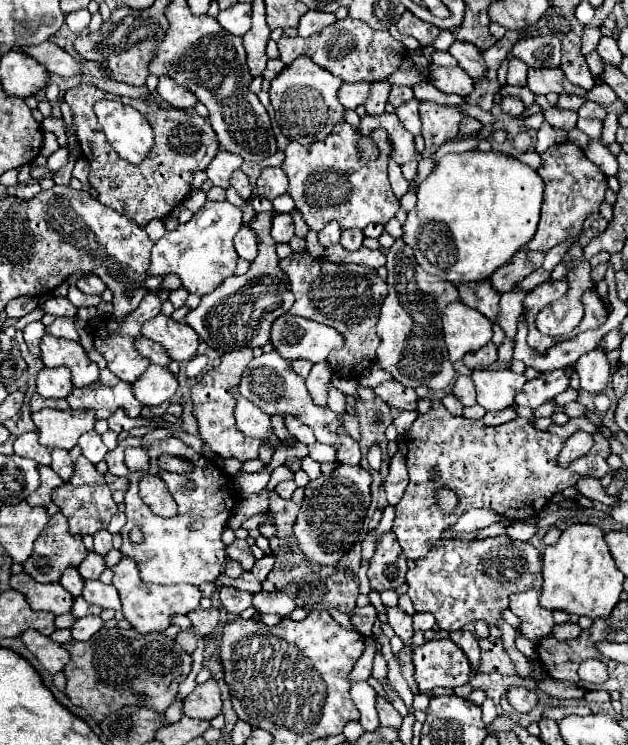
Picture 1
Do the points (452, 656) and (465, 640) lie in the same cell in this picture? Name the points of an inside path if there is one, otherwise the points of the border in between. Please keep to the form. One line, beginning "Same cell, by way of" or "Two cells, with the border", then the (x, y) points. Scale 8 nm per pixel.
Two cells, with the border (449, 638), (456, 645), (458, 645), (460, 649), (462, 649), (464, 655), (466, 655), (466, 657), (468, 658), (468, 661), (471, 665), (471, 674)

